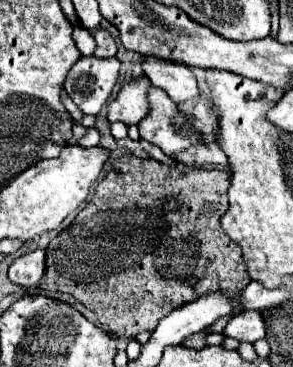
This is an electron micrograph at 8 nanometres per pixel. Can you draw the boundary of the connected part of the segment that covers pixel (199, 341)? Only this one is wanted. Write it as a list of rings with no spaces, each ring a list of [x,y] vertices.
[[[205,329],[199,333],[193,334],[184,339],[182,345],[187,348],[202,349],[205,345],[207,345],[206,336],[208,333],[209,331]]]

